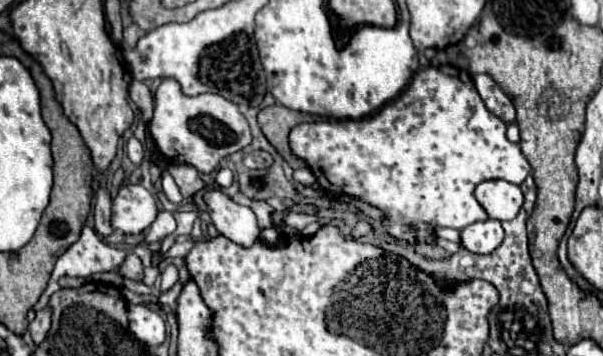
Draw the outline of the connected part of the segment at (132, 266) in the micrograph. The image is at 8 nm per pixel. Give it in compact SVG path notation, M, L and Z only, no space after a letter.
M126 255L126 259L120 265L120 271L118 273L122 277L130 277L130 279L140 281L142 279L142 261L136 255Z

